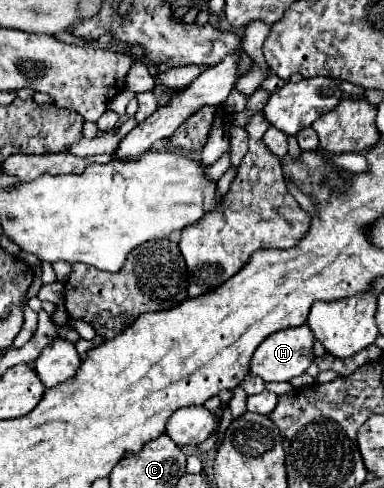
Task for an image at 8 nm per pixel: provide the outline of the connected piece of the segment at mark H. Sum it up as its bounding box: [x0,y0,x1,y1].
[250,325,314,381]

